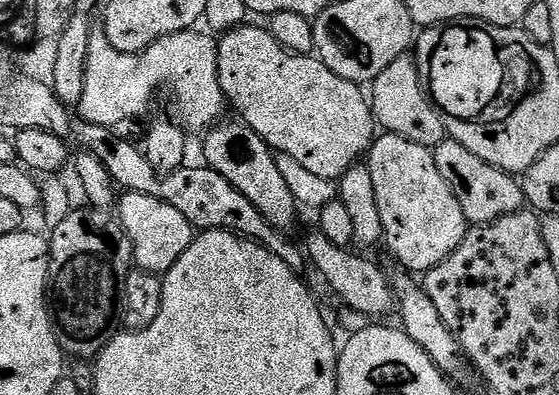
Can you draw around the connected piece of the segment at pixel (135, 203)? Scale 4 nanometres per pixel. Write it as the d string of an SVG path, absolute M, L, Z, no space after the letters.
M126 192L123 197L116 204L116 219L130 240L134 251L133 263L144 272L170 272L180 254L184 254L184 250L188 250L193 242L196 229L188 222L188 218L184 218L184 214L180 214L180 210L168 206L168 202L160 198L139 192Z

